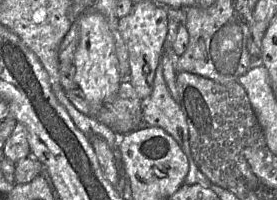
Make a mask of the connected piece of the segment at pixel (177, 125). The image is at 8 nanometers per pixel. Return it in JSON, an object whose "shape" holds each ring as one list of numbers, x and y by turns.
{"shape":[[161,61,156,70,153,91,147,99,142,101,142,116,143,122,146,125,156,126,163,129,175,139,180,147,183,145,182,134,184,135,185,140,189,140,189,128,186,117,181,109,180,104,170,94,163,76,163,66]]}

